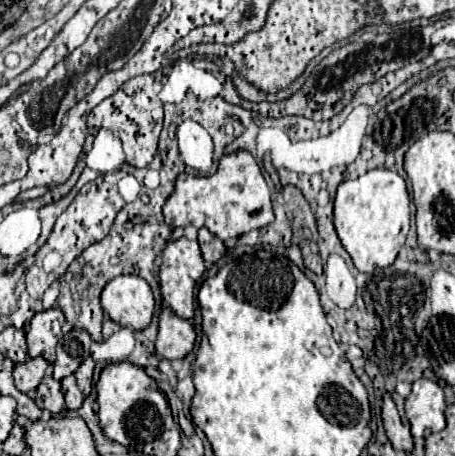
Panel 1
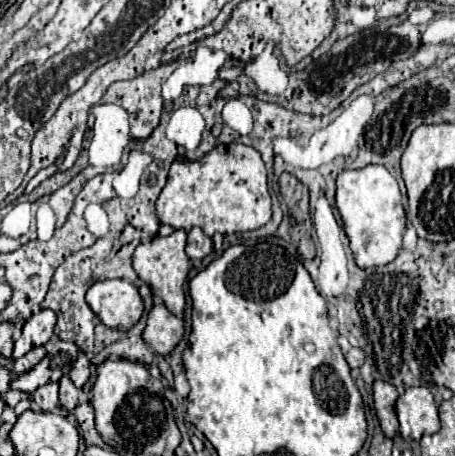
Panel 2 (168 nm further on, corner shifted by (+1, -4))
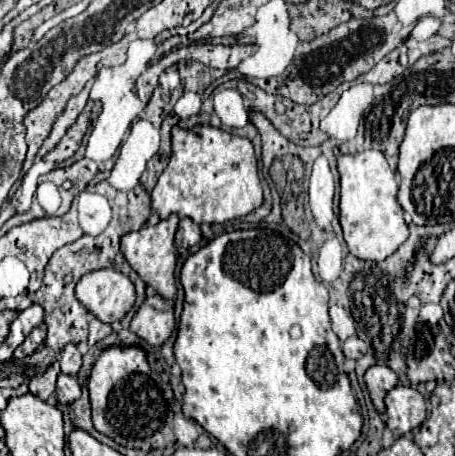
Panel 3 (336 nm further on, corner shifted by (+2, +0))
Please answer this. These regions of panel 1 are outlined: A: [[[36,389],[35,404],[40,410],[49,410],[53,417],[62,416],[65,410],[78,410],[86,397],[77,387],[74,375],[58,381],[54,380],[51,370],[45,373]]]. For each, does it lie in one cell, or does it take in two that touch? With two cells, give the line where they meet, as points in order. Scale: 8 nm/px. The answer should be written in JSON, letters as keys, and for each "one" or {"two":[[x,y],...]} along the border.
{"A":{"two":[[60,381],[63,395],[66,409]]}}

